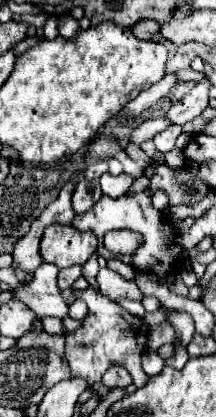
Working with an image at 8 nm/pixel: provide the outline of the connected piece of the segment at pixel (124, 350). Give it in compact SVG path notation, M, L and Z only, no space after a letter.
M92 288L76 290L74 298L86 302L88 314L80 322L78 330L70 332L70 336L66 334L66 358L70 364L72 376L86 378L90 388L94 392L98 392L98 396L102 396L102 398L108 396L108 388L102 384L102 376L112 366L126 368L130 372L136 388L144 386L148 382L148 376L144 374L144 370L140 366L140 356L142 356L146 344L138 344L136 334L138 332L146 334L146 324L142 324L142 320L134 318L130 312L122 310L115 301L102 294L96 294Z

